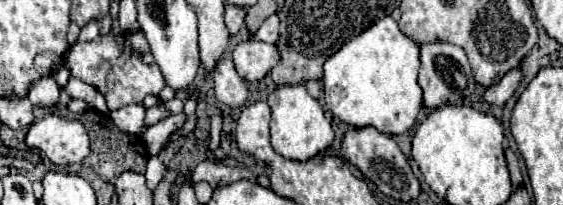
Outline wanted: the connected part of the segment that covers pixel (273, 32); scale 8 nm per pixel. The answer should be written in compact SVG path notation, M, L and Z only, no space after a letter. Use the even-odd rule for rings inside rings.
M269 16L251 38L267 42L267 44L275 44L277 36L279 36L279 18L277 16Z

